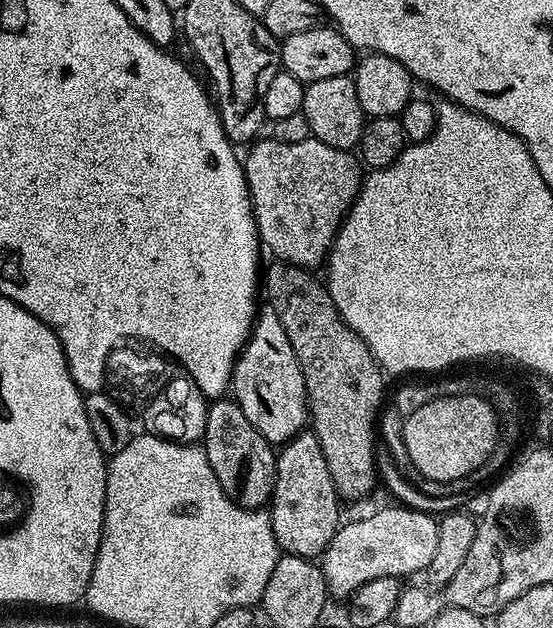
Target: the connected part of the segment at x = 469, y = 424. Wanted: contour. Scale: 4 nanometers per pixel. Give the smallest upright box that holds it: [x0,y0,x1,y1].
[403,394,502,485]

